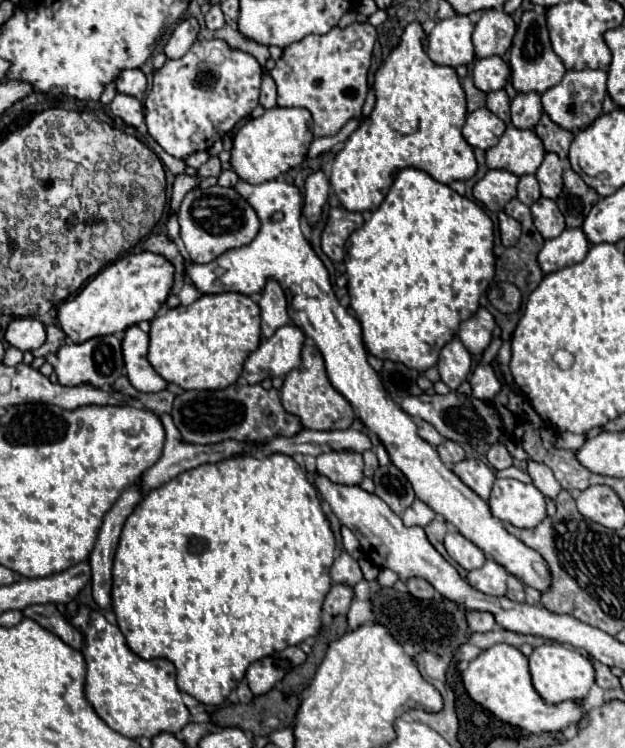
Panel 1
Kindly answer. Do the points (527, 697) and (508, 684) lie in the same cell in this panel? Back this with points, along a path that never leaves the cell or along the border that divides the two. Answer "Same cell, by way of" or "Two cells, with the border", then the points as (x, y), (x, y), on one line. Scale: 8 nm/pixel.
Same cell, by way of (519, 688)

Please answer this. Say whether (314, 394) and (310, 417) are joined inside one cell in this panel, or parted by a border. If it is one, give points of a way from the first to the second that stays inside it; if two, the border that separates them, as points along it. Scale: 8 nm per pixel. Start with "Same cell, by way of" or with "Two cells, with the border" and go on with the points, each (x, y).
Same cell, by way of (313, 406)

